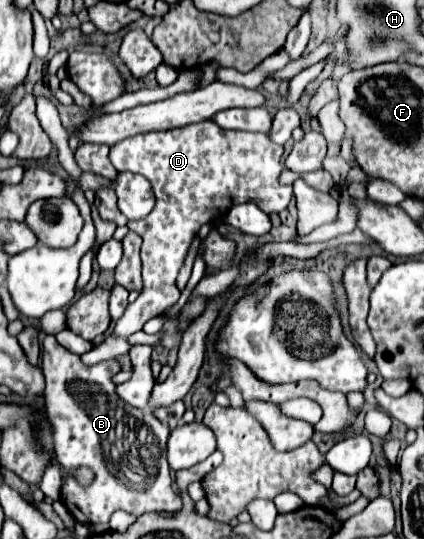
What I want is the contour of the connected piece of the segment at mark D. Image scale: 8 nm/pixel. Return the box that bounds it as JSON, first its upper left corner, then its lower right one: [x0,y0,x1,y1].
[80,120,292,366]

